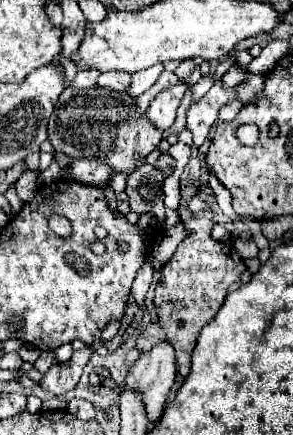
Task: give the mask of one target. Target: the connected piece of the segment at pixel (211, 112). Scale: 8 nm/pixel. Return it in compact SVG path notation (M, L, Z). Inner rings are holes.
M218 80L198 102L192 102L186 112L186 128L194 134L194 146L200 148L218 120L218 110L236 98L236 88L224 88Z

